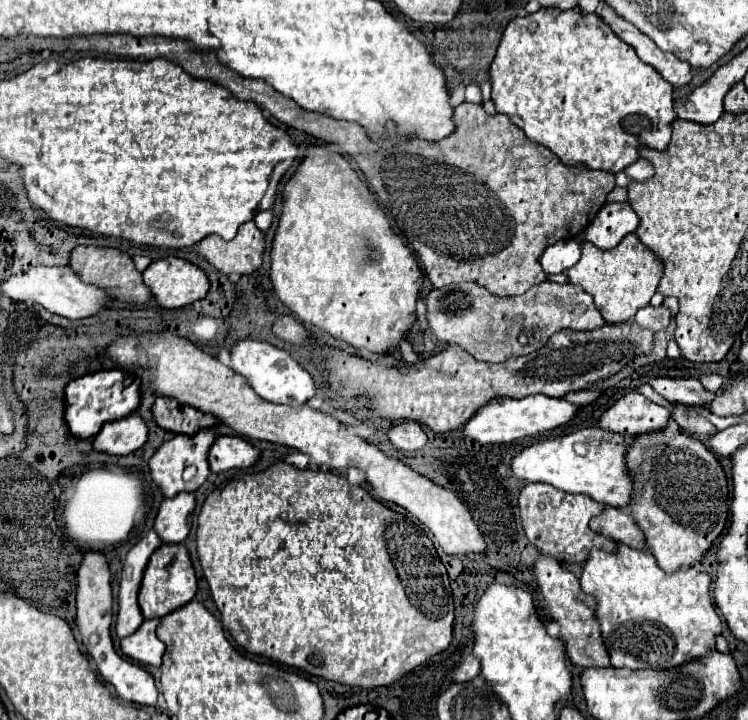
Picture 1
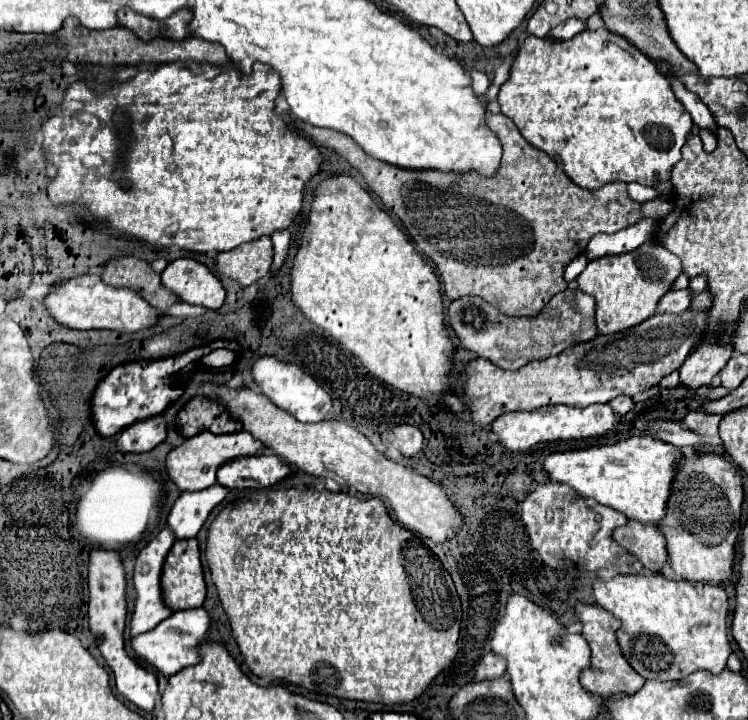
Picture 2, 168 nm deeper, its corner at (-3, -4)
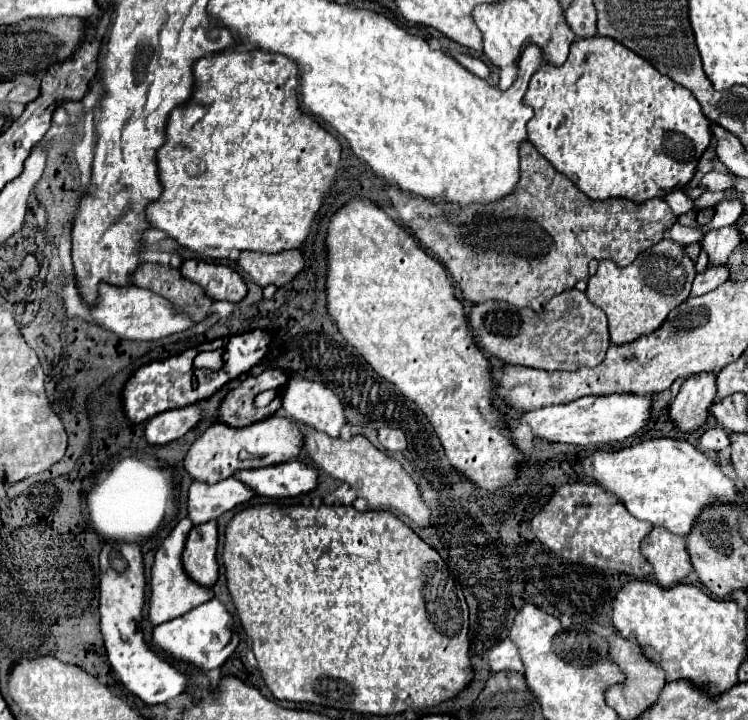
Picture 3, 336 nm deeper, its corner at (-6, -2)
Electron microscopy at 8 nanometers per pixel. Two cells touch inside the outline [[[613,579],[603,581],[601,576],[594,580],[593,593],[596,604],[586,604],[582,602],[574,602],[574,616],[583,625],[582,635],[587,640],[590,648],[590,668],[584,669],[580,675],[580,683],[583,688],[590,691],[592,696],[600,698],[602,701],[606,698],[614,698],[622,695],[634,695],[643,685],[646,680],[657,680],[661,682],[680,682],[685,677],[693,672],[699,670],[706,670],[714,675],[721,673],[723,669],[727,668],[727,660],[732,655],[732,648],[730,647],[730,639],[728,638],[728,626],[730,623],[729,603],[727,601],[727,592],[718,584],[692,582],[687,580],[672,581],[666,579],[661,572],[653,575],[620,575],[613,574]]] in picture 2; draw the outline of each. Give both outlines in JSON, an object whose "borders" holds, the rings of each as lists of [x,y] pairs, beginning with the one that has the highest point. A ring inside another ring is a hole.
{"borders":[[[[661,572],[649,577],[639,574],[611,576],[613,579],[609,581],[603,581],[601,576],[594,580],[594,598],[596,604],[612,613],[622,624],[616,633],[622,655],[641,677],[661,682],[680,682],[699,670],[718,675],[727,668],[727,660],[732,655],[727,635],[731,615],[727,592],[722,587],[687,580],[672,581],[666,579]]],[[[574,602],[574,616],[583,624],[582,635],[590,648],[590,668],[584,669],[580,675],[582,687],[602,701],[616,696],[634,695],[639,691],[646,679],[633,670],[633,666],[629,665],[622,655],[616,637],[622,625],[620,621],[600,605],[582,602]]]]}

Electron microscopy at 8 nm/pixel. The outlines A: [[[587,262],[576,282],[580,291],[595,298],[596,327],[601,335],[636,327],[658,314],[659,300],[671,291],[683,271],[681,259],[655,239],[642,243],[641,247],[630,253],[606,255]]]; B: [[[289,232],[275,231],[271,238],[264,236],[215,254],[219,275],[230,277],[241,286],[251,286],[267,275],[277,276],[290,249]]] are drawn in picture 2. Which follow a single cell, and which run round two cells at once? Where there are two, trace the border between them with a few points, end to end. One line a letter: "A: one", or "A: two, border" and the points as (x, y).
A: one
B: two, border (271, 238), (273, 259), (269, 268), (270, 274)

